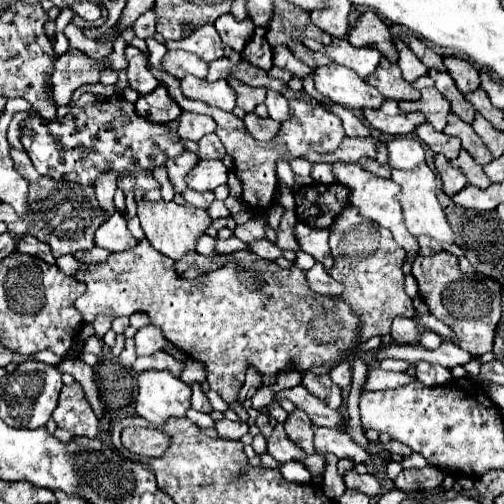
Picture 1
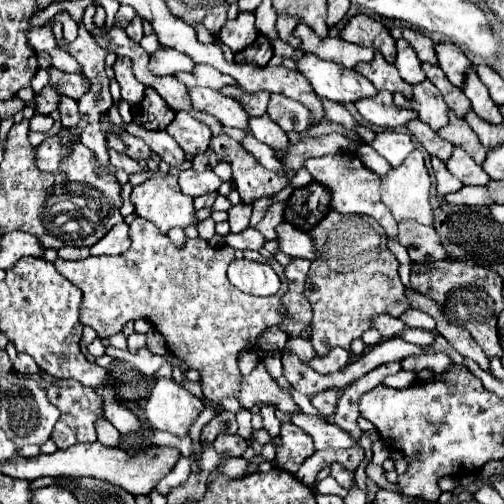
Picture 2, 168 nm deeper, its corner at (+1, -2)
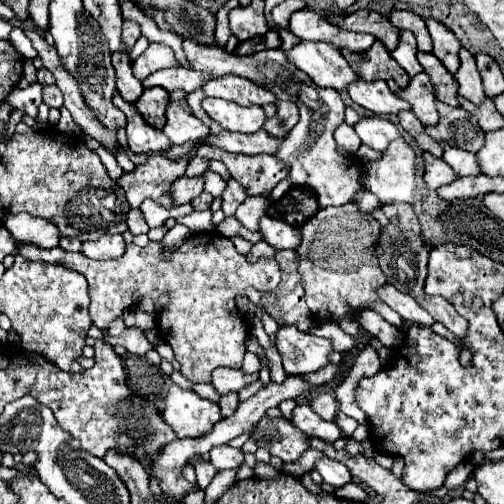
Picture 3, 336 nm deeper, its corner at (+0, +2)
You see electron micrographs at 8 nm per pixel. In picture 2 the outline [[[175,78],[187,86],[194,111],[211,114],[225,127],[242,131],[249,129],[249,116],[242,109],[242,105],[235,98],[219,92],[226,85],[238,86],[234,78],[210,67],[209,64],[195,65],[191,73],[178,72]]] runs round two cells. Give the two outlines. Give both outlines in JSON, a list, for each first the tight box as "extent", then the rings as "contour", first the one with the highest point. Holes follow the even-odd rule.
[{"extent":[175,64,238,91],"contour":[[[209,64],[195,65],[191,73],[178,72],[178,74],[175,74],[175,78],[178,78],[182,84],[186,85],[187,89],[190,87],[209,87],[219,91],[226,85],[238,86],[238,82],[234,78],[210,67]]]},{"extent":[188,87,249,129],"contour":[[[190,87],[188,94],[194,111],[211,114],[225,127],[249,129],[249,116],[235,98],[209,87]]]}]

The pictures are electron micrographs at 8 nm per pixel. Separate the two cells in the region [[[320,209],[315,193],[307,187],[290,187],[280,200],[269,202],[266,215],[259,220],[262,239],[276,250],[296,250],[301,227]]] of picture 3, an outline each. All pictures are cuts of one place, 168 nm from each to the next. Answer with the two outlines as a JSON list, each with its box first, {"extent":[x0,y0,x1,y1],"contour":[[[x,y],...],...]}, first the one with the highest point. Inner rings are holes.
[{"extent":[266,187,320,229],"contour":[[[290,187],[280,200],[269,202],[266,216],[301,229],[320,209],[315,193],[307,187]]]},{"extent":[259,215,301,250],"contour":[[[263,215],[259,220],[259,232],[263,234],[262,239],[267,244],[270,244],[272,249],[276,250],[296,250],[301,242],[301,231],[299,228],[295,228],[295,226],[290,226],[287,222],[282,222],[282,220],[275,220],[275,218],[271,218],[270,216]]]}]

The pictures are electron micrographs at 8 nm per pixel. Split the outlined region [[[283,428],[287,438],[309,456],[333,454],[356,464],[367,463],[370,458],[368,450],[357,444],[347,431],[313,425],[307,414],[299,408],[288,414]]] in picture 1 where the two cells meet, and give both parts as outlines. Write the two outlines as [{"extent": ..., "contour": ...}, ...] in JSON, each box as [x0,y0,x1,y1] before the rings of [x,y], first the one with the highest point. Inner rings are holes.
[{"extent":[283,408,316,455],"contour":[[[296,408],[292,414],[288,414],[287,420],[283,423],[283,428],[287,438],[302,448],[306,454],[316,455],[314,450],[314,432],[307,414],[303,410]]]},{"extent":[312,425,369,464],"contour":[[[316,425],[312,430],[316,455],[333,454],[339,459],[348,458],[356,464],[369,460],[368,450],[357,444],[347,431]]]}]

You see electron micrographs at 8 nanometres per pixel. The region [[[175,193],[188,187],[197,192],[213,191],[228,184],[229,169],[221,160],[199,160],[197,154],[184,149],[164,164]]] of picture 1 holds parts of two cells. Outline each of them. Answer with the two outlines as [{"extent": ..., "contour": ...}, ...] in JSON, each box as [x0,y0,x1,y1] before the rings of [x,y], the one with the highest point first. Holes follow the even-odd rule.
[{"extent":[164,149,199,193],"contour":[[[184,149],[181,154],[176,155],[175,158],[168,159],[167,163],[164,164],[169,175],[168,179],[172,183],[175,193],[183,193],[188,188],[186,175],[199,161],[197,154]]]},{"extent":[186,160,229,192],"contour":[[[200,160],[186,175],[186,184],[197,192],[213,191],[228,184],[229,172],[221,160]]]}]

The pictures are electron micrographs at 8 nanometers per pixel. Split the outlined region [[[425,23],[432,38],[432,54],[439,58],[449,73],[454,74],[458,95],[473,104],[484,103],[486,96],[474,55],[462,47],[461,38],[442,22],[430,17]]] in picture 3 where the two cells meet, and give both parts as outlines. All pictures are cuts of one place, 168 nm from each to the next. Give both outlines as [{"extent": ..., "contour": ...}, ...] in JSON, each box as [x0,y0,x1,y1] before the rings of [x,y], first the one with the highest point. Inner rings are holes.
[{"extent":[425,17,461,74],"contour":[[[430,17],[425,20],[425,23],[432,38],[432,54],[439,58],[449,73],[455,74],[460,66],[461,38],[456,37],[456,33],[452,29],[447,29],[442,22],[438,22],[434,18]]]},{"extent":[454,47,486,104],"contour":[[[461,47],[459,60],[460,66],[454,74],[458,85],[458,95],[464,96],[467,101],[471,101],[473,104],[484,103],[486,96],[483,91],[482,78],[476,65],[476,58],[465,47]]]}]

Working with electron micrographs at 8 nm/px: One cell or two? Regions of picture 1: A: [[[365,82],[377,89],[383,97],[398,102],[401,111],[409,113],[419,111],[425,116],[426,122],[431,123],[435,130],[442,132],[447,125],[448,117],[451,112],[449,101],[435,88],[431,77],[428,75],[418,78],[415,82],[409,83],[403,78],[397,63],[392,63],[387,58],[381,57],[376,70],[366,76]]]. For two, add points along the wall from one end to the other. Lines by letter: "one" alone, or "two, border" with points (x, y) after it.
A: two, border (412, 83), (418, 91), (419, 97), (415, 100), (401, 99), (398, 102)

